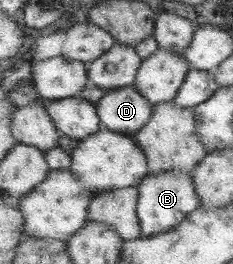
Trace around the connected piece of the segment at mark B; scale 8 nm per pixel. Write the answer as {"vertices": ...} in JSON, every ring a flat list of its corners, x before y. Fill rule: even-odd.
{"vertices":[[181,171,148,174,137,188,139,190,138,218,142,225,142,237,174,231,179,224,201,207,202,201,195,192,192,174]]}

